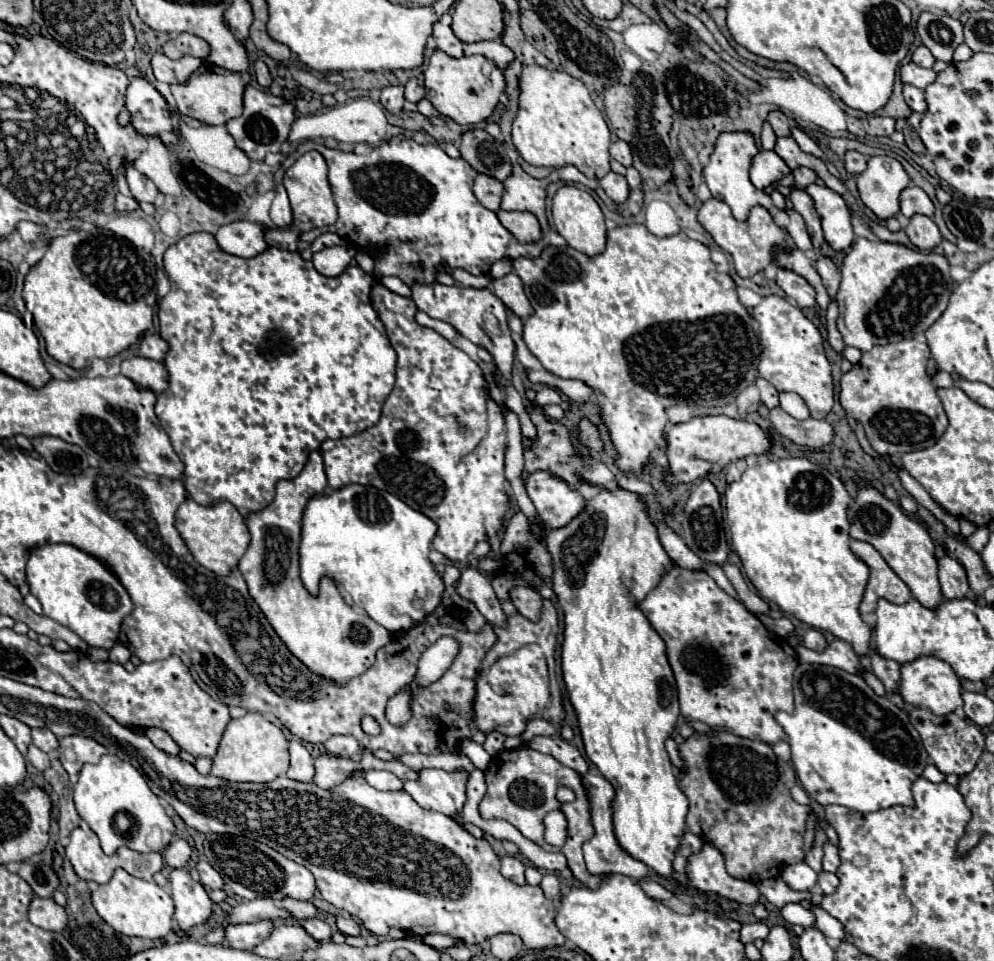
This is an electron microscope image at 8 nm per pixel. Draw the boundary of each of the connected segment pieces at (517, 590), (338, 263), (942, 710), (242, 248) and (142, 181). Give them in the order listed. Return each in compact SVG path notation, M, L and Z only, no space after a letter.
M514 587L510 589L510 601L516 605L518 613L532 619L532 621L538 621L538 615L540 615L540 609L542 609L542 597L538 595L538 591L534 587Z
M338 245L338 247L328 247L318 253L314 253L314 269L322 273L324 277L338 277L354 259L358 251L350 245Z
M918 657L916 661L902 665L902 681L900 681L900 695L906 703L930 709L936 715L954 713L962 707L962 685L954 669L936 657Z
M234 221L230 225L222 225L214 239L218 241L220 249L236 255L236 257L256 257L262 253L268 245L262 237L264 225L260 223L250 223L250 221Z
M132 165L126 167L126 181L130 185L130 191L132 191L132 197L136 201L148 201L148 203L154 203L156 195L158 195L158 187L144 175L140 173L138 169L134 169Z

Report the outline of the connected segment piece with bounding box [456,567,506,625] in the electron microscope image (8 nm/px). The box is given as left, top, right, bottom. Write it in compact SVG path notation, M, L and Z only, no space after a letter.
M468 567L466 571L462 571L462 577L456 585L458 593L468 599L474 601L474 605L478 607L478 611L494 625L504 625L506 615L498 603L498 597L490 585L490 579L478 569L478 567Z

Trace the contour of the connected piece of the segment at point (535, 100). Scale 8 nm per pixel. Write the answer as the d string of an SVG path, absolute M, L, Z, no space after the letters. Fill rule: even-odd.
M526 65L520 77L520 109L512 125L512 141L522 159L536 167L564 167L574 165L590 179L602 179L610 171L610 131L604 121L604 115L594 105L588 89L576 77L570 77L564 71L544 69L540 65Z

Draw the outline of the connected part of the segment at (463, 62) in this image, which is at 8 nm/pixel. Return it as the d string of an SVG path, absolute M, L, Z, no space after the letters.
M434 51L430 57L428 69L424 71L424 85L426 85L426 99L434 105L434 109L456 121L458 125L470 125L470 123L482 123L488 119L496 105L500 103L500 97L506 95L506 83L504 73L496 65L492 65L492 71L486 73L484 55L472 55L472 57L460 57L454 59L446 55L444 51Z

